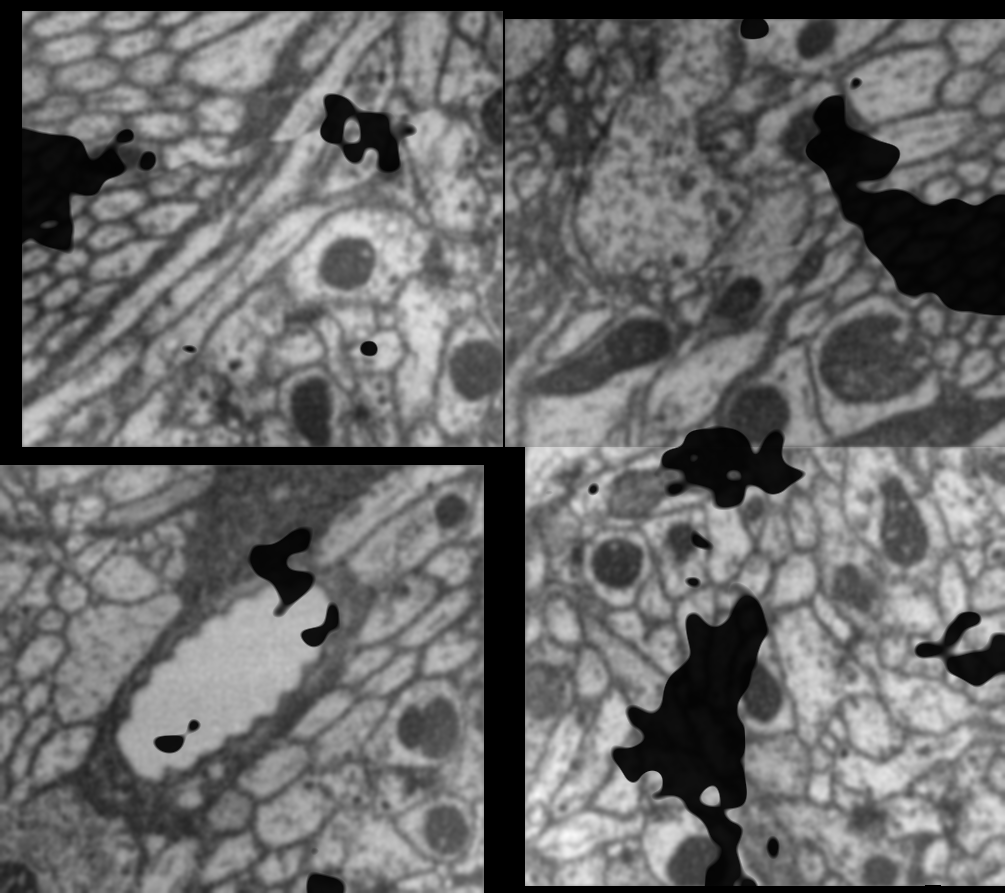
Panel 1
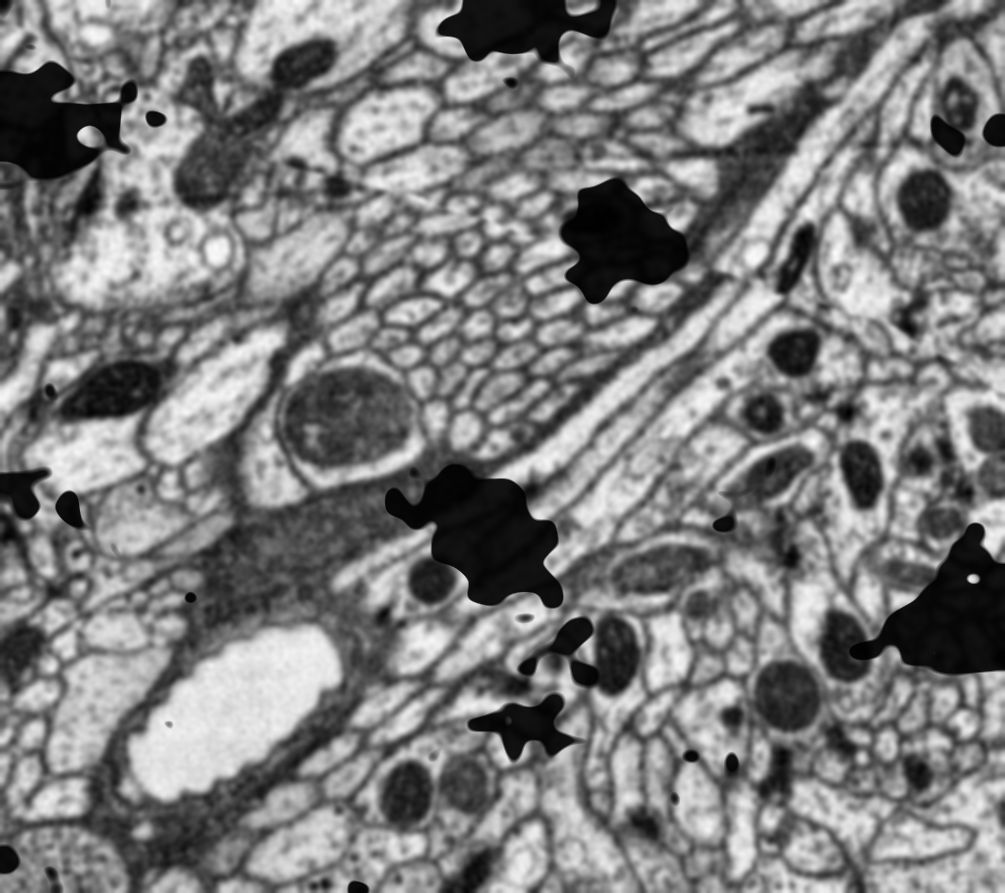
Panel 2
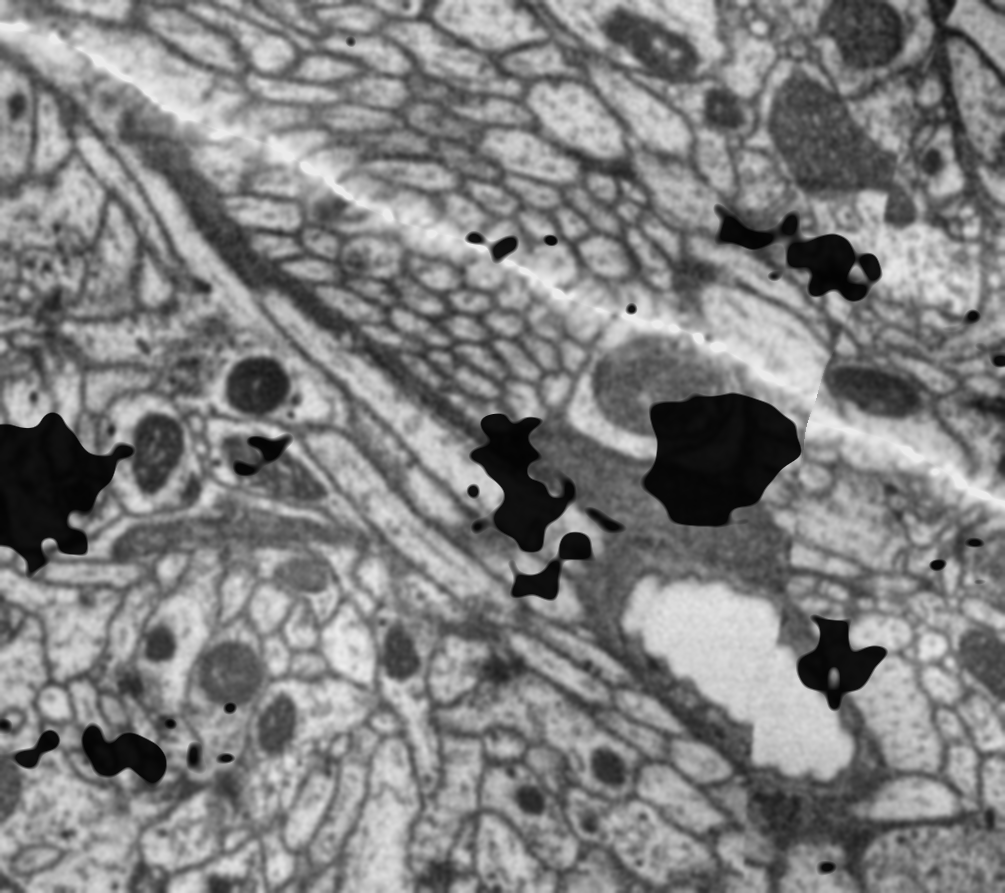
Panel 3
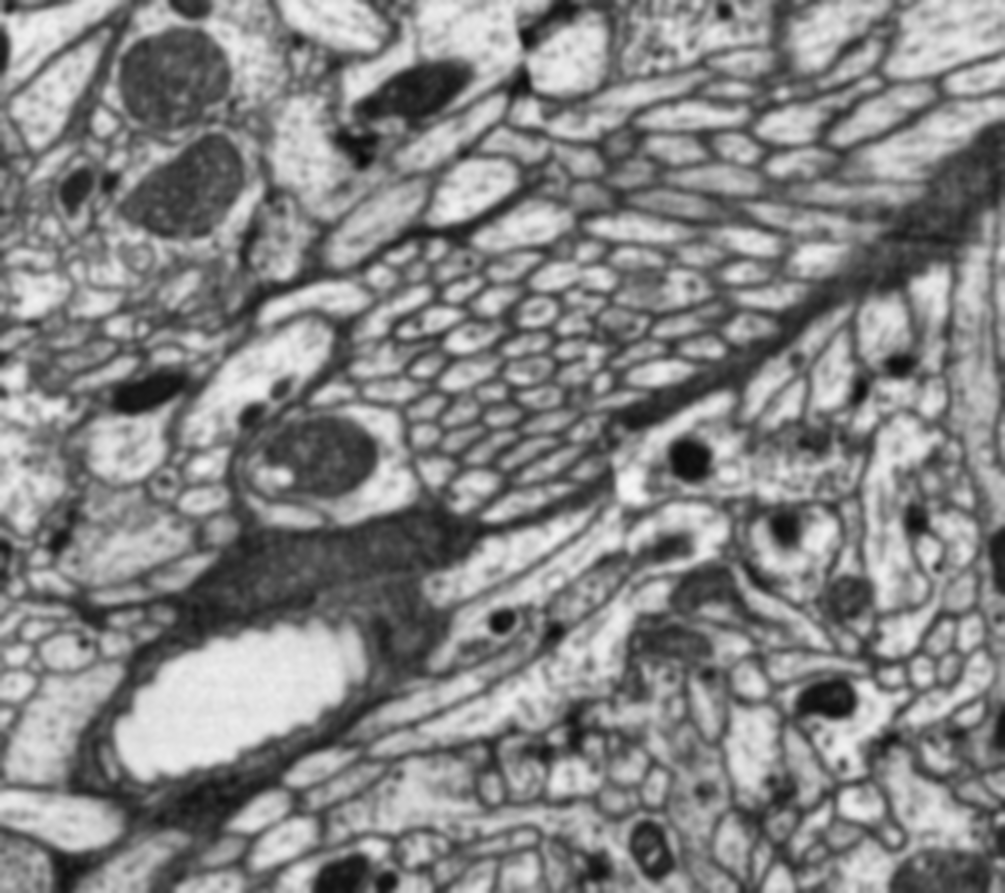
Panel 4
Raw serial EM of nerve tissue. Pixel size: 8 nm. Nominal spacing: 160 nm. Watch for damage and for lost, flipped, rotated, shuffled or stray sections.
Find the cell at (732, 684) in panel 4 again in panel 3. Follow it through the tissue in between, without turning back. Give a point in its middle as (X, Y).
(168, 569)

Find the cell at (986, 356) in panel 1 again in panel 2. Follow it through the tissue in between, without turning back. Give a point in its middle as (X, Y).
(466, 429)

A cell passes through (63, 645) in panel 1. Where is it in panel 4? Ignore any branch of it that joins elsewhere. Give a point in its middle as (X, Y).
(14, 688)

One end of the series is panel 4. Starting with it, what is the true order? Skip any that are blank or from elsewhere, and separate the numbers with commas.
4, 3, 2, 1

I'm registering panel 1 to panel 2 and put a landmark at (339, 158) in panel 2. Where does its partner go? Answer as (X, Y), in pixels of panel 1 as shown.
(885, 116)

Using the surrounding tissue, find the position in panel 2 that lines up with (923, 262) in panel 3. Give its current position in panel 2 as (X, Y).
(108, 251)

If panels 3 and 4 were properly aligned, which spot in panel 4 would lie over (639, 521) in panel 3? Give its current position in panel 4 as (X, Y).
(308, 591)

